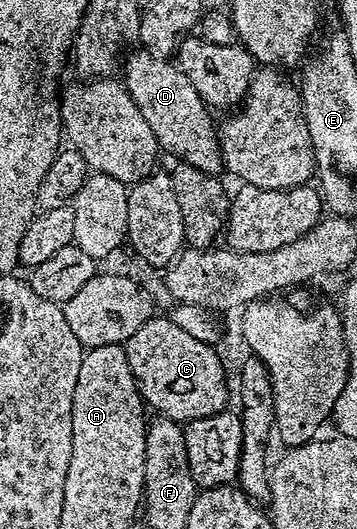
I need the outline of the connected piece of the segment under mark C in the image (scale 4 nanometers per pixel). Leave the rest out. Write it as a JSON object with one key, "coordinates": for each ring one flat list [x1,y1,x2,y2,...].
{"coordinates":[[153,315,123,343,130,371,145,406,177,423,225,412,228,405,228,377,213,346,194,339,171,321,168,315]]}

